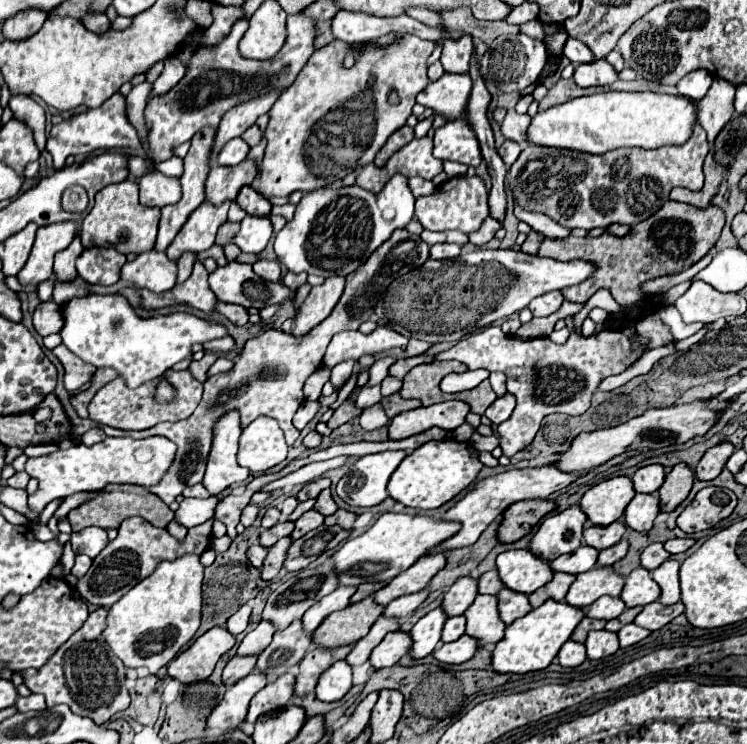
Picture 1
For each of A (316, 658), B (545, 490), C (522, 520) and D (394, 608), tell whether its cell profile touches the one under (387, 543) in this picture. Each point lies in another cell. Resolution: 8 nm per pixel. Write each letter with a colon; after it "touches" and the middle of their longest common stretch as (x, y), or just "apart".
A: apart
B: touches (448, 537)
C: apart
D: apart

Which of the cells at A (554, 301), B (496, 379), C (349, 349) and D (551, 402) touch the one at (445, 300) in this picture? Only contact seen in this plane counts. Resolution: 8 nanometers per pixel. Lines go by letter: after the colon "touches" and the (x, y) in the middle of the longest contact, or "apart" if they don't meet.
A: touches (542, 295)
B: apart
C: touches (396, 331)
D: touches (474, 332)

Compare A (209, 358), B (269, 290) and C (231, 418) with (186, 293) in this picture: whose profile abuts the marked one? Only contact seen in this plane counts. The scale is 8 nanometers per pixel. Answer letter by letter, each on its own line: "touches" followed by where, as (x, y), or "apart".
A: apart
B: touches (210, 287)
C: apart

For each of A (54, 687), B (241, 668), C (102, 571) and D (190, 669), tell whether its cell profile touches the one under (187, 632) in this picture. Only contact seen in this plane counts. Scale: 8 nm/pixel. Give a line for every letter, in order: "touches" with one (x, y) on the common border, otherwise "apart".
A: touches (107, 642)
B: apart
C: touches (153, 572)
D: touches (178, 653)

